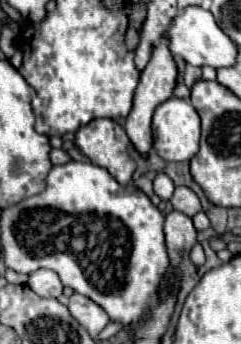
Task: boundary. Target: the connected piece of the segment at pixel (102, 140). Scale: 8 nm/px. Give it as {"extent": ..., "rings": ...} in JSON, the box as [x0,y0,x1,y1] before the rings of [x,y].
{"extent":[76,118,136,184],"rings":[[[96,118],[76,132],[76,146],[96,166],[106,168],[120,184],[128,184],[136,162],[128,154],[128,136],[124,128],[110,118]]]}

